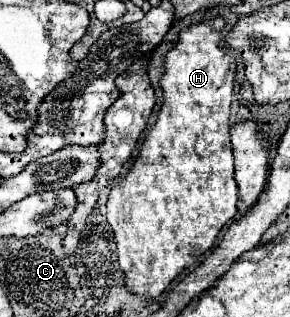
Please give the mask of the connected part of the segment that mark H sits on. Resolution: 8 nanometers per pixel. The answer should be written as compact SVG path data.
M214 17L194 23L178 35L176 45L164 59L164 75L160 79L164 103L156 125L140 145L138 157L128 175L112 187L106 203L108 223L112 225L118 245L118 263L124 271L126 287L136 295L158 299L170 281L196 263L200 255L214 245L220 229L238 215L238 189L234 183L230 147L230 99L236 55L222 45L220 35L224 27L226 19Z

